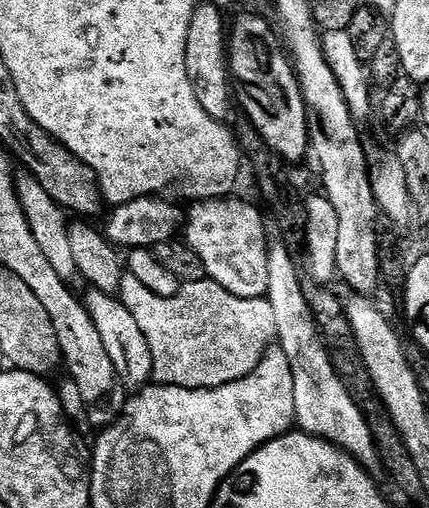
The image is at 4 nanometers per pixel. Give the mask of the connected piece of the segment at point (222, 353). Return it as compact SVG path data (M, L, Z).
M124 276L118 294L122 303L133 311L133 319L149 343L155 363L154 380L160 385L182 389L216 389L247 377L260 365L261 359L278 340L277 315L266 298L241 297L225 291L216 281L188 281L175 297L162 297L149 291L141 279Z

